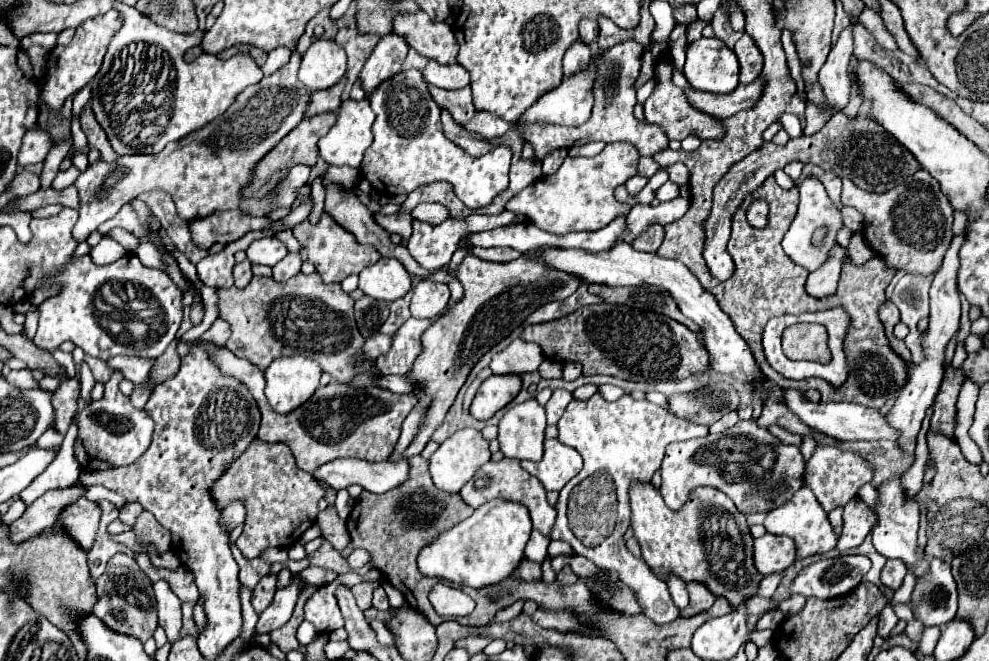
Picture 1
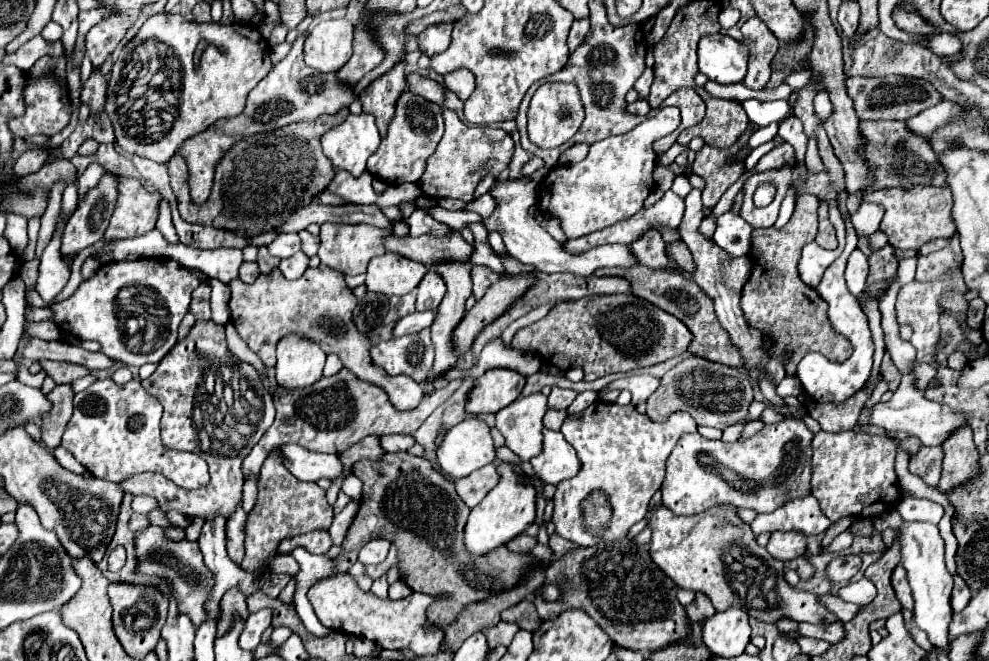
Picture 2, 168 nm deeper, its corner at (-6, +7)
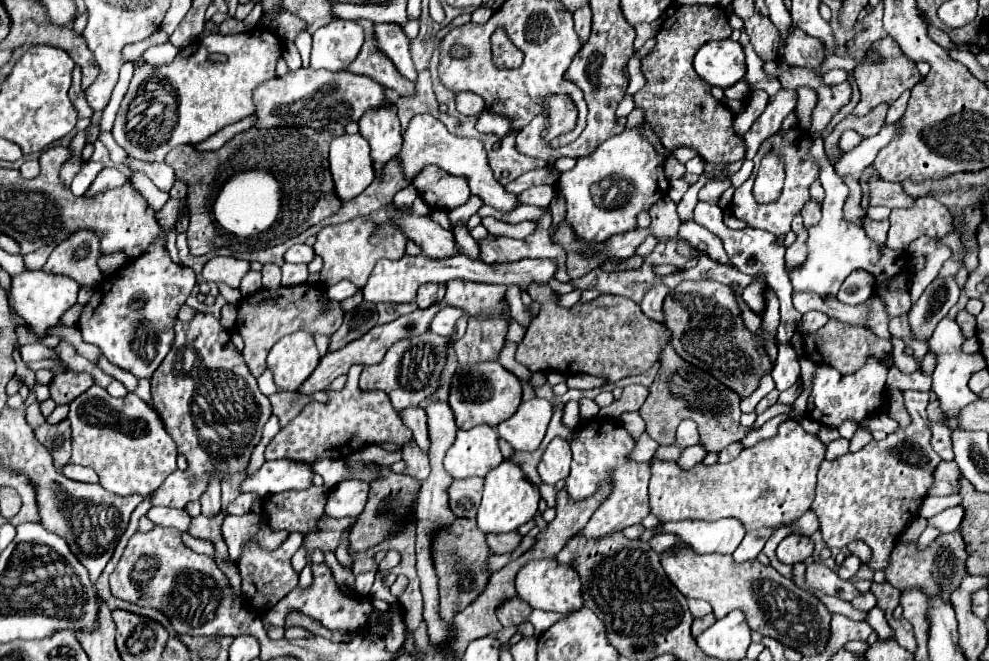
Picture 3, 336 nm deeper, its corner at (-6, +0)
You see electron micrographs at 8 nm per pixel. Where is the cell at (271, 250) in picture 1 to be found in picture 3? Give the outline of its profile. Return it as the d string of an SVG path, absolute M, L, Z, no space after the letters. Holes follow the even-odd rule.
M305 243L289 247L289 249L285 251L285 255L283 255L283 259L285 259L287 263L309 263L313 257L315 257L313 247L309 247L309 245L305 245Z

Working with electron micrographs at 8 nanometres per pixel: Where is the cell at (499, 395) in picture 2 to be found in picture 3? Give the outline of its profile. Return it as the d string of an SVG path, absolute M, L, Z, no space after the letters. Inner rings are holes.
M483 361L473 367L467 367L459 371L453 377L449 405L455 413L455 421L459 429L471 429L475 425L491 425L505 421L511 417L521 403L521 379L509 373L505 367L501 367L497 361Z

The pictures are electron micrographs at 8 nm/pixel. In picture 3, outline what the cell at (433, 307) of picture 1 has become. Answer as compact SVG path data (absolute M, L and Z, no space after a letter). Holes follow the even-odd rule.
M427 283L427 285L421 285L419 291L417 291L417 307L419 309L427 309L431 305L437 305L443 301L443 291L445 291L445 283Z

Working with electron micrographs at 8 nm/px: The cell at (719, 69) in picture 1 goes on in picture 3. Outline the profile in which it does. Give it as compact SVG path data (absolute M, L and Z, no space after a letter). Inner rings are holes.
M711 41L695 55L695 71L709 85L727 89L735 85L747 71L745 53L737 41Z

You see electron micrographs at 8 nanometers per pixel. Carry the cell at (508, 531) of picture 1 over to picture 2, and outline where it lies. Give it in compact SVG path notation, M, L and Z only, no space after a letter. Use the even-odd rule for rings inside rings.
M505 462L497 464L497 474L499 474L497 486L489 490L487 496L471 510L465 526L467 550L475 554L483 554L495 550L501 544L507 544L507 540L515 538L519 532L525 532L527 526L531 526L535 520L535 498L537 498L535 486Z

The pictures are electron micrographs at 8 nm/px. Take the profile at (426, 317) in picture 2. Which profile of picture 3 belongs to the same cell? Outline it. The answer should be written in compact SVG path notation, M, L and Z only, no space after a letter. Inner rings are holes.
M441 303L441 309L435 315L435 319L431 321L429 331L431 333L437 333L437 335L443 335L443 337L453 335L455 333L455 321L461 317L461 313L463 311L455 309L455 307L449 307L447 303Z

